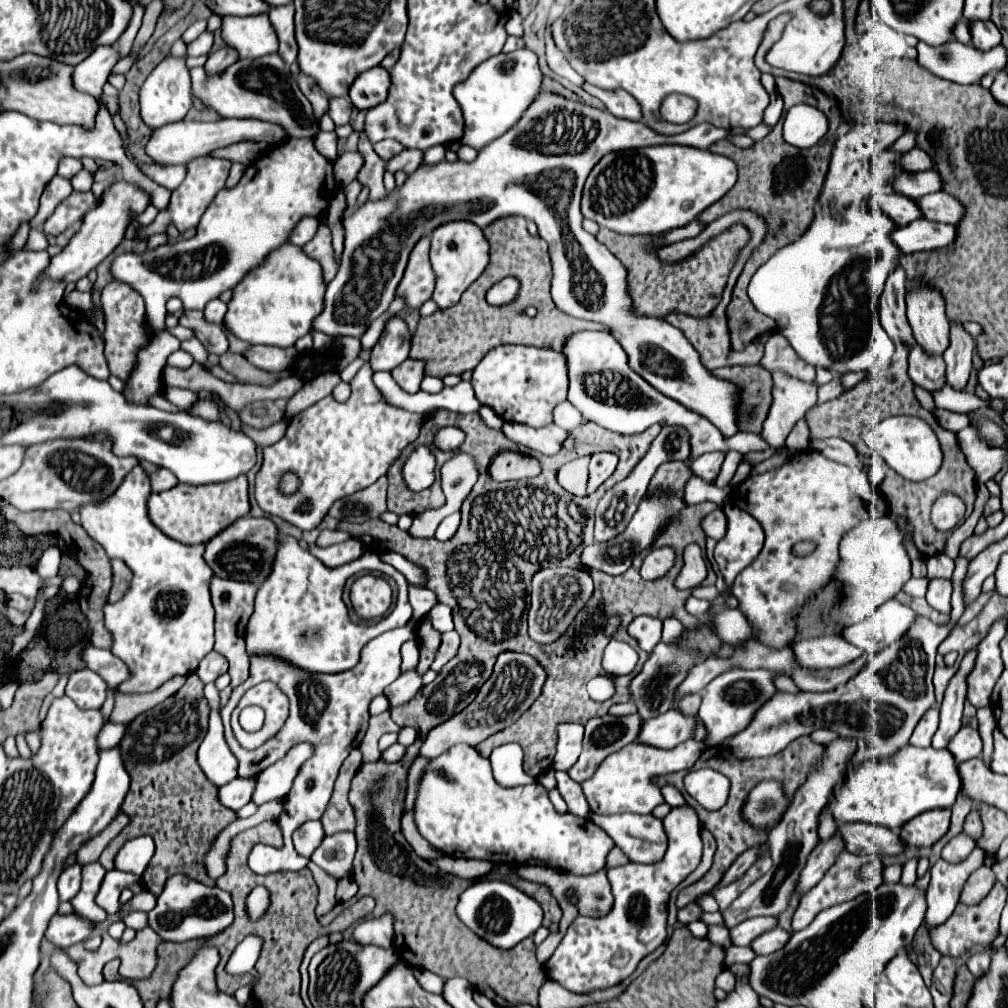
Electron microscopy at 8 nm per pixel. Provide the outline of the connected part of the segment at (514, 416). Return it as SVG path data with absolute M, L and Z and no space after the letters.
M497 346L473 370L475 396L493 408L505 422L519 422L541 428L553 422L553 408L567 400L569 378L563 354L533 346Z

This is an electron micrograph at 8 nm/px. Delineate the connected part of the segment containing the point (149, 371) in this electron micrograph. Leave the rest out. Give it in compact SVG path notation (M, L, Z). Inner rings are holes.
M157 332L153 342L139 352L139 362L127 380L125 398L133 404L147 404L147 398L161 392L161 372L171 352L179 350L179 340L169 332Z

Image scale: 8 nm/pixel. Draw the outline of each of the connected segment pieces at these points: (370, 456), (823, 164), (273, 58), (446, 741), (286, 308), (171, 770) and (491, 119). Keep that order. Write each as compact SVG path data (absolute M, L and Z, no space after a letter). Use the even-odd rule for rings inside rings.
M365 362L361 370L351 380L351 396L347 402L337 402L333 396L325 396L311 408L299 412L289 420L285 436L273 444L263 448L263 464L255 476L255 500L259 508L269 515L279 516L301 530L313 530L321 524L323 516L331 508L331 504L343 496L349 496L357 490L371 486L377 478L385 476L389 466L401 456L403 448L407 448L419 436L419 428L423 424L421 414L413 414L395 406L389 406L385 398L381 398L377 386L371 378L371 366ZM285 472L295 472L301 478L301 488L293 496L283 496L277 490L279 478Z
M777 78L777 90L779 90L781 98L785 100L785 110L789 110L795 104L809 104L809 106L815 106L817 110L821 110L829 120L829 130L815 146L805 148L805 150L789 146L783 140L781 122L771 130L769 136L765 136L763 140L757 140L751 148L739 148L729 140L721 140L721 142L715 142L713 146L709 146L711 152L731 158L737 164L739 176L737 176L735 186L729 190L729 194L725 194L721 200L717 200L713 206L709 206L709 210L703 210L697 220L707 226L709 222L717 220L719 216L723 216L731 210L747 208L747 210L753 210L757 216L761 216L767 222L767 236L749 256L749 260L747 260L747 264L745 264L745 268L743 268L743 272L741 272L741 276L735 284L733 298L727 306L727 316L731 316L731 332L733 332L731 334L731 348L733 350L745 350L745 346L751 340L755 340L759 334L775 330L775 322L769 316L761 316L755 310L753 302L747 296L747 284L761 264L765 264L779 248L795 242L809 228L811 218L813 218L815 202L821 194L821 186L823 186L825 174L829 170L831 148L833 148L831 142L835 140L837 130L843 124L847 124L841 110L839 110L837 100L833 100L831 96L823 94L817 88L811 88L811 86L801 84L801 82L793 82L789 78ZM747 322L749 322L749 326L743 330L741 324L747 324Z
M275 52L253 60L239 60L223 74L207 74L205 68L191 68L193 98L209 110L215 110L223 118L257 118L277 122L289 134L289 138L315 138L317 124L309 100L299 90L295 78L289 74L289 66Z
M503 652L499 658L505 658L505 662L509 662L509 668L513 668L513 672L517 672L517 680L513 680L513 672L507 672L505 662L497 662L491 678L481 686L477 698L463 712L455 714L453 718L449 718L441 726L429 730L425 742L421 744L419 756L435 758L437 754L445 752L449 746L459 744L459 742L465 742L469 746L477 746L479 742L483 742L491 734L495 734L495 732L511 726L513 722L517 722L521 718L521 714L525 710L529 710L529 706L537 700L537 696L541 694L541 688L545 684L545 682L533 682L533 680L545 680L547 678L545 670L529 654Z
M283 244L233 288L223 324L243 342L289 348L311 330L313 318L321 314L325 286L321 264L300 252L300 247Z
M197 674L187 676L185 686L155 706L137 716L121 740L121 754L131 776L131 790L123 800L123 810L131 818L129 824L103 850L99 864L105 870L115 868L115 854L119 848L141 834L151 834L155 840L155 854L149 862L153 882L163 888L165 880L183 874L203 884L213 884L203 868L203 856L215 836L235 820L235 812L221 806L217 800L217 786L213 786L197 764L197 748L207 734L209 704L203 696L203 682Z
M521 48L511 54L501 52L495 58L479 64L473 74L453 92L465 116L465 136L461 138L461 142L473 146L475 150L481 150L483 146L505 134L541 92L541 78L545 78L545 74L539 68L539 58L529 48Z

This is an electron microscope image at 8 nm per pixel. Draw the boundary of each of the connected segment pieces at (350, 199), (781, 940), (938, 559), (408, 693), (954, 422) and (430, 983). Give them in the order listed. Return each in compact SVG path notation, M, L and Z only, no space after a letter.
M353 180L347 188L345 188L345 198L347 198L347 208L345 214L349 214L353 210L353 206L357 206L357 196L361 192L361 184L357 180Z
M775 926L775 928L763 932L761 936L757 936L757 938L749 944L749 948L751 948L755 954L771 954L771 952L781 950L781 948L787 944L789 936L791 936L791 934L789 934L787 930Z
M935 554L933 558L927 560L929 578L951 578L953 568L955 568L955 560L951 560L945 554Z
M415 670L401 672L401 676L385 688L385 696L389 698L391 706L405 704L405 702L409 702L409 698L413 698L417 694L419 684L421 684L421 678Z
M935 408L933 414L935 414L937 422L939 422L945 430L953 430L955 434L969 426L969 416L967 416L967 414L955 414L955 412L949 412L949 410L937 410L937 408Z
M417 968L417 970L413 970L413 972L415 972L419 984L421 984L425 990L429 990L429 992L433 992L433 994L441 994L441 984L443 984L443 982L439 980L439 976L435 976L433 972L421 970L421 968Z

